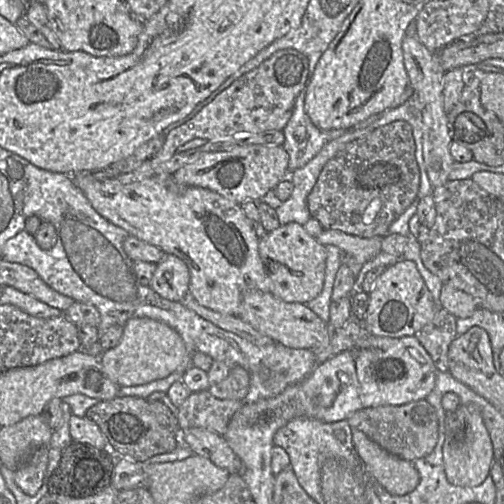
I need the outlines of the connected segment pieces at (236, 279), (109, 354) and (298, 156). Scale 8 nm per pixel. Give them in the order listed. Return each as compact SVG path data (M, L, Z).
M78 172L71 176L104 218L126 230L128 235L182 259L190 273L189 294L202 306L226 315L238 315L247 293L254 290L270 292L269 276L259 254L259 238L241 205L206 188L182 187L171 175L156 175L130 184L123 184L116 178L100 180L92 172Z
M145 317L129 319L123 326L120 342L99 356L107 376L121 387L147 384L176 371L186 371L191 358L177 331L164 322Z
M305 90L296 98L293 113L283 129L285 141L283 148L289 154L288 176L307 164L328 142L344 135L368 127L383 113L371 115L348 129L321 130L310 120L304 108Z

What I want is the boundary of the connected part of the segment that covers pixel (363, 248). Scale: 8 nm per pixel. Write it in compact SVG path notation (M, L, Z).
M323 229L316 238L322 245L333 245L347 255L351 255L361 264L366 263L381 252L382 240L385 236L362 238L338 230Z

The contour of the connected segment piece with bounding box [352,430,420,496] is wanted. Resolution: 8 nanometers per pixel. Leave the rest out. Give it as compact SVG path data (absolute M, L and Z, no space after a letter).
M353 430L352 441L367 472L389 494L402 496L417 487L420 476L413 462L387 452L362 431Z

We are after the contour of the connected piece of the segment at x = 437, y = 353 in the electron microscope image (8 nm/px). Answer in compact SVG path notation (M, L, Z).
M439 308L434 319L415 334L421 345L431 356L437 371L448 371L448 350L458 336L457 318L443 308Z

